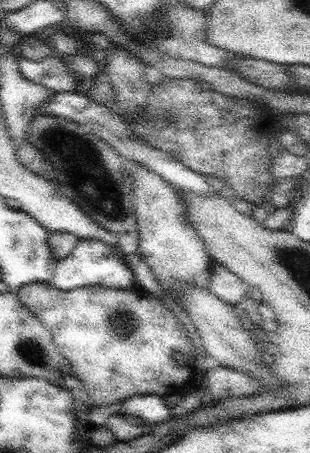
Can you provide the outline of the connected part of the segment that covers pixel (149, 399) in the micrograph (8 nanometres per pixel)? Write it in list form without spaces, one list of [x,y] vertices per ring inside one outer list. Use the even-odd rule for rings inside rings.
[[[155,393],[131,395],[122,405],[126,413],[147,420],[152,425],[166,421],[175,414],[175,409],[169,405],[169,399]]]

